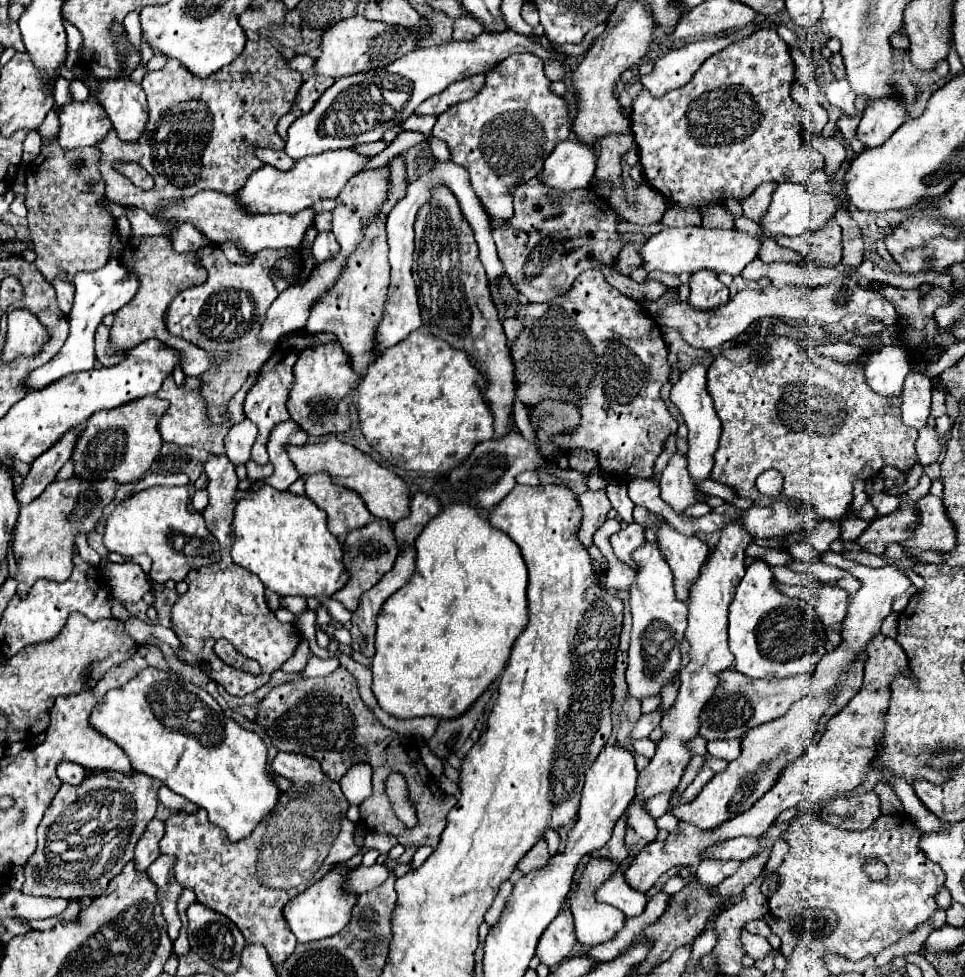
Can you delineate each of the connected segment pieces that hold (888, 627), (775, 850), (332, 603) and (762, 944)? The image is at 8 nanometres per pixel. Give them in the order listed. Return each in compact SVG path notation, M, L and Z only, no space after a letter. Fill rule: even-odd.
M892 611L883 621L880 632L886 637L895 638L897 636L899 613Z
M780 835L776 838L773 848L771 850L771 854L769 860L766 864L766 868L771 871L775 872L779 865L782 863L785 854L789 849L788 844L785 842L783 837Z
M326 598L325 604L328 608L329 614L335 621L345 624L351 620L352 613L347 611L347 609L345 609L345 607L338 601Z
M747 931L741 933L741 943L743 943L743 947L745 947L745 953L747 953L749 957L753 957L755 961L765 959L765 957L773 951L773 947L769 945L767 939L763 939L763 937L759 937L759 935L751 935L751 933L747 933Z

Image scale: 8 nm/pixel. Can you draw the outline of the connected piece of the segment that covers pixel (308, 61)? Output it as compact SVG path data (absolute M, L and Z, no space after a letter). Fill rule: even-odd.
M299 55L289 60L289 67L292 70L298 71L300 73L309 71L313 68L315 59L308 55Z

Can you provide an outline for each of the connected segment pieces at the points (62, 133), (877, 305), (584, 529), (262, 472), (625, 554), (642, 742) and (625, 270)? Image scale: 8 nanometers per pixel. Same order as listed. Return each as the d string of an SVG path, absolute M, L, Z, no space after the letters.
M93 99L67 103L59 109L58 142L63 149L83 149L101 143L111 129L109 117Z
M841 279L841 283L833 283L833 287L819 287L811 295L809 295L807 287L803 287L803 285L783 287L783 289L769 285L767 289L759 289L759 291L743 289L727 305L717 307L717 311L693 311L693 307L689 307L689 303L665 305L657 311L657 321L659 321L659 325L679 329L681 337L691 347L713 349L713 347L721 347L727 341L733 341L749 327L749 323L753 323L761 317L807 319L809 323L817 323L817 325L827 327L829 323L839 321L847 313L871 315L871 317L883 321L885 327L893 327L897 323L897 313L889 301L881 299L881 295L877 295L877 293L861 291L861 287L857 287L851 279Z
M587 491L577 497L583 509L583 519L579 527L579 541L583 547L593 545L593 533L607 521L607 513L611 509L611 503L605 495L605 491Z
M249 459L246 463L247 477L253 481L257 479L265 479L273 473L273 465L268 463L264 466L256 464Z
M631 523L627 525L625 529L621 529L617 535L611 535L611 545L613 545L613 551L617 555L619 561L631 565L631 553L641 545L645 543L645 535L643 535L643 527L637 525L637 523Z
M647 737L647 739L639 739L639 741L633 743L633 751L635 751L635 753L641 753L641 755L645 755L645 757L653 757L655 749L657 749L657 743L651 741L649 737Z
M627 243L627 245L623 247L623 251L619 253L619 257L617 257L615 269L617 269L621 275L625 275L625 277L629 277L631 271L633 271L637 265L641 265L639 259L637 259L637 247L639 247L639 245L635 245L635 243Z

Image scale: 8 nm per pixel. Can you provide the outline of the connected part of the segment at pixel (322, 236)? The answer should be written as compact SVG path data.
M319 233L313 241L313 257L317 259L317 263L329 261L333 257L339 255L339 243L335 239L335 235L329 233Z

